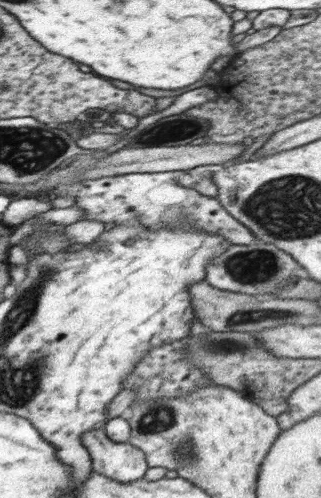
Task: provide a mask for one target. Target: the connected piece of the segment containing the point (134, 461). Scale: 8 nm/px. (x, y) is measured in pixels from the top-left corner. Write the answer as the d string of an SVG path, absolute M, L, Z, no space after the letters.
M104 428L88 431L82 437L88 449L94 472L118 482L132 482L143 478L149 469L144 452L130 442L116 443L105 434Z

